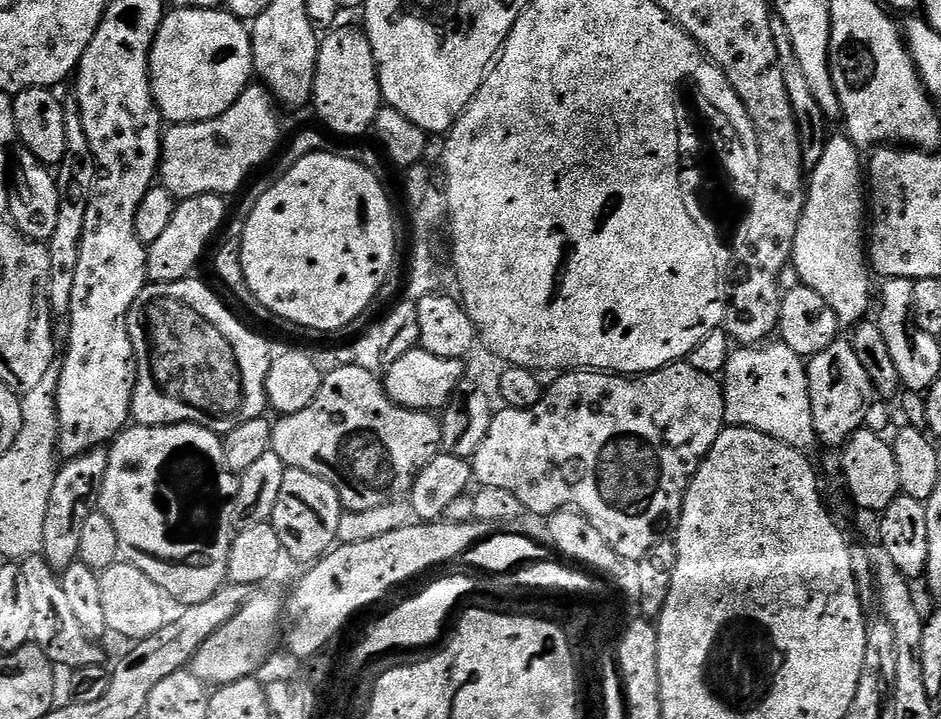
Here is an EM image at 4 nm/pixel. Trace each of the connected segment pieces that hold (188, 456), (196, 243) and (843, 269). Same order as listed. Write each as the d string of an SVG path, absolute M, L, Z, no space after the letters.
M166 424L163 428L128 426L115 440L111 441L108 448L106 482L102 482L98 508L99 511L106 514L106 518L110 518L114 530L118 533L121 557L127 563L138 566L138 570L150 574L150 578L154 578L154 582L158 582L158 586L162 586L162 590L168 597L175 603L177 600L177 605L187 606L194 602L206 602L206 598L210 598L210 594L214 594L228 580L230 546L232 545L232 537L238 528L236 523L236 499L238 498L239 489L239 475L232 472L230 466L226 466L224 441L209 428L203 428L201 424Z
M211 192L201 196L189 196L181 199L174 210L174 218L170 218L170 226L166 226L166 231L158 238L158 242L147 245L148 250L148 278L154 284L169 284L179 280L187 280L193 275L196 263L204 256L204 251L208 248L208 243L216 236L216 231L224 224L224 219L228 216L228 204L223 195Z
M847 134L829 135L824 142L822 162L811 169L810 179L806 184L808 197L802 210L802 218L798 222L796 241L790 261L791 267L796 267L799 283L806 285L810 290L822 294L826 298L826 306L834 310L841 325L855 326L865 319L868 312L868 303L874 300L874 284L868 277L870 261L866 251L866 164L862 159L861 149Z

